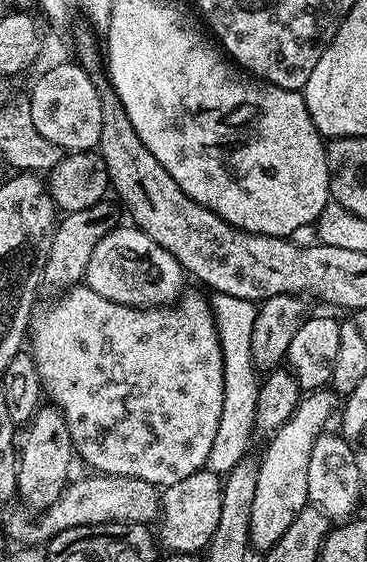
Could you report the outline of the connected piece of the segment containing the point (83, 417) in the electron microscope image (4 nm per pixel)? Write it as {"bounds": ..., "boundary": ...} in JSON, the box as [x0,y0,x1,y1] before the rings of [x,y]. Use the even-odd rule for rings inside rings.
{"bounds":[28,284,224,488],"boundary":[[[79,284],[59,293],[55,297],[58,299],[47,310],[37,311],[28,331],[28,346],[34,355],[42,389],[45,397],[62,409],[64,420],[68,420],[68,436],[72,436],[75,455],[79,459],[83,458],[91,466],[91,471],[112,476],[136,476],[136,480],[148,480],[148,484],[165,488],[172,484],[180,484],[184,476],[192,476],[192,472],[205,467],[208,452],[212,449],[212,440],[216,440],[216,428],[220,424],[220,408],[224,408],[224,362],[216,324],[210,311],[210,298],[205,293],[202,294],[186,292],[177,302],[169,306],[139,308],[104,300],[104,296],[92,292],[90,286]]]}

